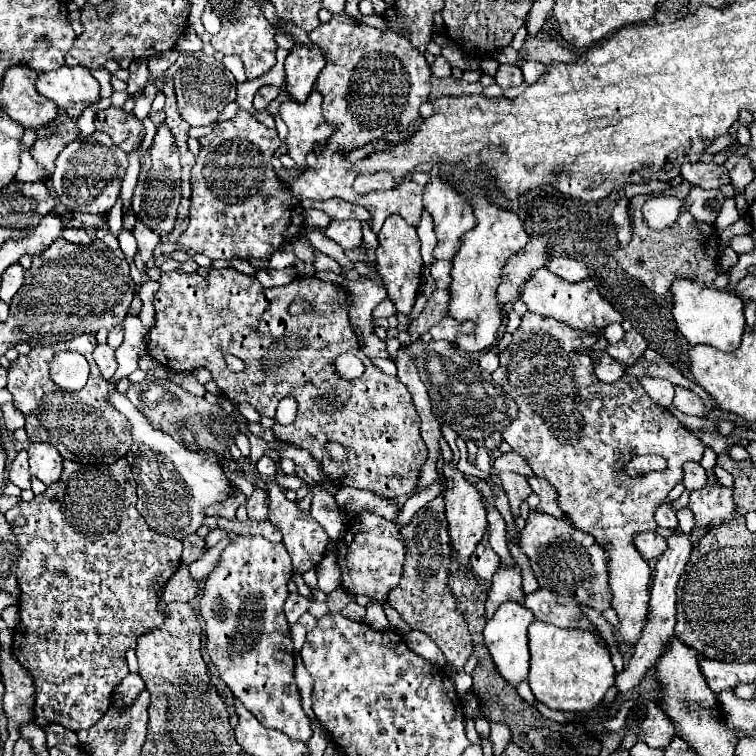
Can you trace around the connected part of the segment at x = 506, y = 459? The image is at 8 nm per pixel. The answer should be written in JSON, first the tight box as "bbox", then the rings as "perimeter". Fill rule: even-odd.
{"bbox":[493,452,533,476],"perimeter":[[[509,452],[509,454],[499,456],[499,458],[493,462],[493,468],[495,468],[497,472],[509,470],[509,472],[517,472],[517,474],[523,474],[523,476],[531,476],[531,474],[533,474],[533,470],[529,468],[527,460],[525,460],[521,454],[517,454],[517,452]]]}

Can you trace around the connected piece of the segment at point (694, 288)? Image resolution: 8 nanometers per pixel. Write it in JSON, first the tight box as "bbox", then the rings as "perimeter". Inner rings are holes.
{"bbox":[671,278,745,352],"perimeter":[[[677,278],[671,284],[673,294],[673,310],[671,316],[677,324],[677,330],[685,336],[685,340],[695,344],[709,344],[719,348],[721,352],[733,352],[741,344],[741,336],[745,332],[745,316],[743,316],[743,300],[731,292],[707,288],[701,282]]]}

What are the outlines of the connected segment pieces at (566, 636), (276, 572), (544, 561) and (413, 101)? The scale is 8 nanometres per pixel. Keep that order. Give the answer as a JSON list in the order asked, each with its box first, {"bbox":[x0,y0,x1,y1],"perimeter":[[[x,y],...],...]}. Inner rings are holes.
[{"bbox":[529,622,615,712],"perimeter":[[[531,622],[529,626],[529,686],[537,702],[551,710],[589,712],[597,708],[605,692],[615,684],[615,668],[609,650],[587,630],[563,630],[545,622]]]},{"bbox":[199,536,313,742],"perimeter":[[[237,536],[205,580],[199,612],[205,622],[207,654],[233,696],[265,728],[307,742],[313,732],[295,684],[293,642],[283,614],[289,580],[291,558],[283,544],[273,544],[261,536]]]},{"bbox":[521,512,611,612],"perimeter":[[[531,512],[527,526],[521,532],[521,550],[529,556],[531,568],[541,588],[549,588],[557,594],[575,596],[581,604],[605,612],[611,608],[611,588],[609,588],[609,568],[607,552],[595,542],[587,532],[577,530],[561,518],[553,518],[543,512]]]},{"bbox":[291,14,431,232],"perimeter":[[[335,14],[329,22],[317,26],[313,32],[309,32],[309,38],[315,44],[319,44],[319,48],[327,56],[327,64],[317,78],[317,88],[323,94],[323,116],[329,124],[337,126],[337,132],[329,138],[327,146],[315,148],[317,164],[313,164],[313,168],[309,168],[309,172],[305,172],[301,178],[297,178],[293,182],[293,186],[291,186],[293,196],[301,202],[341,198],[341,200],[347,200],[351,204],[359,204],[359,206],[367,208],[369,214],[373,216],[373,228],[371,228],[373,232],[379,232],[383,222],[391,214],[403,216],[407,220],[407,224],[417,228],[421,222],[421,212],[423,212],[423,186],[411,182],[411,178],[409,178],[401,186],[395,186],[391,190],[377,190],[377,192],[371,192],[367,196],[359,196],[353,190],[355,174],[351,174],[351,162],[347,160],[347,152],[351,152],[357,146],[365,146],[365,144],[381,138],[383,134],[387,134],[395,128],[407,128],[413,120],[419,118],[419,106],[423,102],[427,102],[427,94],[431,90],[431,82],[429,82],[431,70],[425,62],[425,56],[419,54],[409,44],[407,38],[395,36],[395,32],[391,32],[391,30],[381,32],[377,28],[363,24],[363,22],[357,22],[355,18],[351,18],[347,14]]]}]

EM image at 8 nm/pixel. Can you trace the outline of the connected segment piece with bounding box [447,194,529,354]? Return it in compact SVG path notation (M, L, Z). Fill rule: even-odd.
M475 194L475 218L477 226L461 238L461 246L453 256L451 264L451 286L449 286L449 308L447 316L457 322L471 320L475 324L473 334L457 334L455 346L463 352L481 352L489 350L499 336L499 328L503 322L503 306L497 302L497 288L501 284L503 268L509 256L515 256L529 240L525 234L523 220L513 212L501 210L487 202L483 194Z

